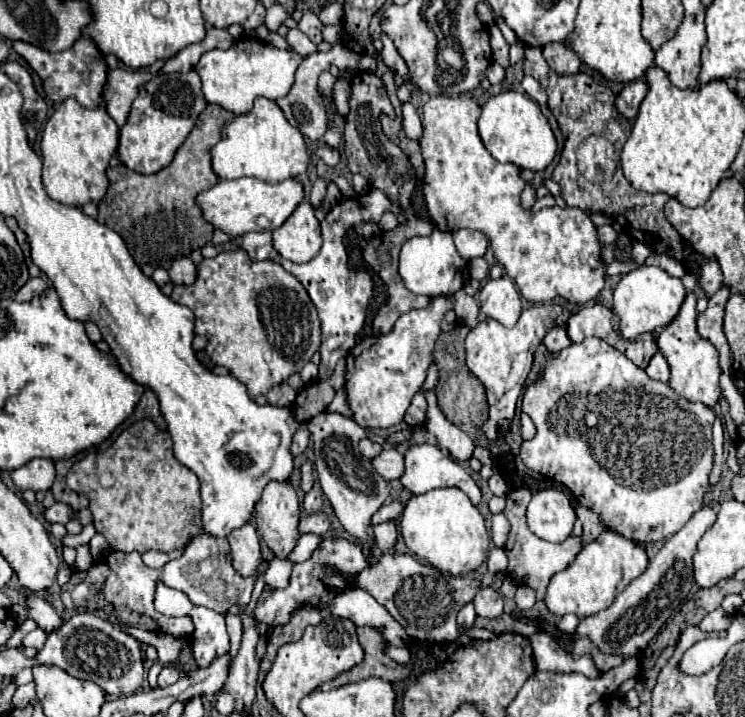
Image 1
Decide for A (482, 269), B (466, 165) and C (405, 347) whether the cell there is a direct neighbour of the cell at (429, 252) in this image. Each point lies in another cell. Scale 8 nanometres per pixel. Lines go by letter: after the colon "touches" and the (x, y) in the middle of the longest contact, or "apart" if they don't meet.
A: touches (468, 270)
B: touches (443, 230)
C: touches (441, 295)

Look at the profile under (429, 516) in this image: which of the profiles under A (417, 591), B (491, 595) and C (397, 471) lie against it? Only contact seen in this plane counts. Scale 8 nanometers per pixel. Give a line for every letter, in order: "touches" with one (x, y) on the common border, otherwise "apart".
A: touches (447, 573)
B: apart
C: apart

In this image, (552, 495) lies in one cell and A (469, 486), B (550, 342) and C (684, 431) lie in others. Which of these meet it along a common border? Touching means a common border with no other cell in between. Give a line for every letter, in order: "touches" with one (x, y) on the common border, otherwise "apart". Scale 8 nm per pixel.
A: apart
B: apart
C: touches (567, 492)

